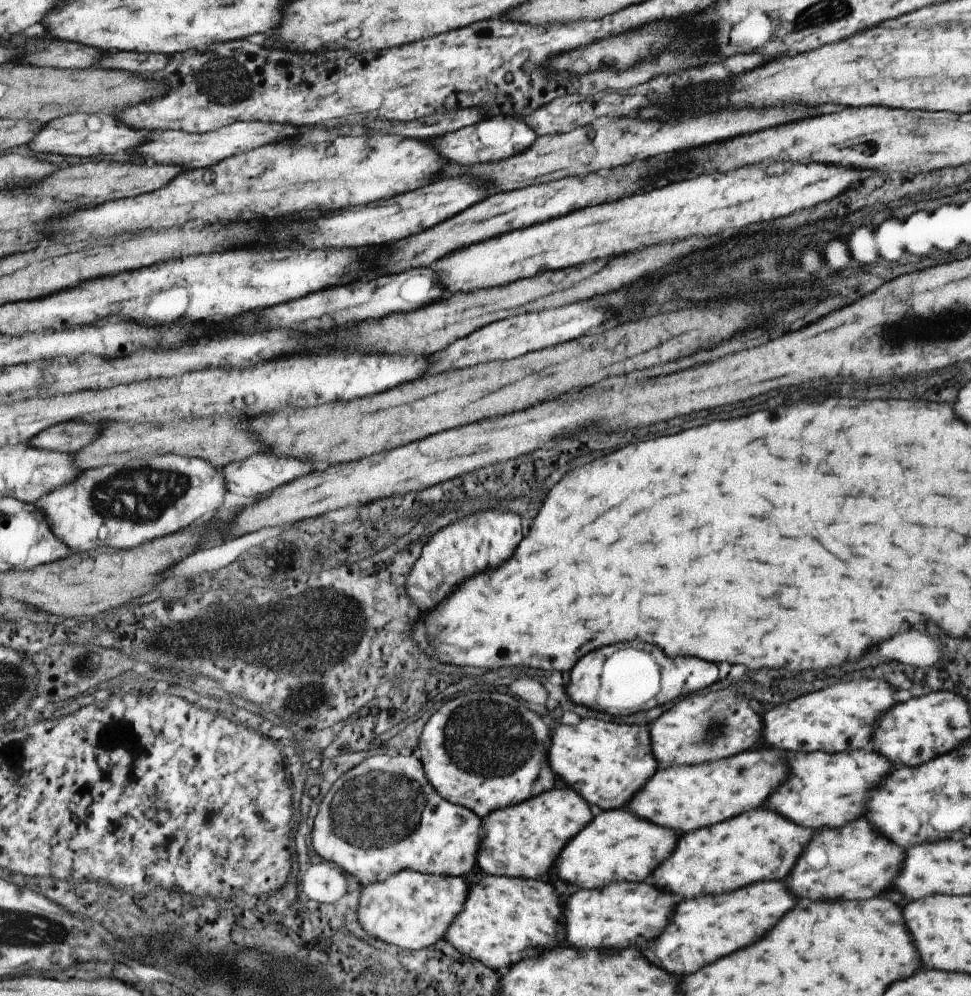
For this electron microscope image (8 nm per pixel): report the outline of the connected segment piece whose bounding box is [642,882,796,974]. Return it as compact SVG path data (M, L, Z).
M758 882L730 894L684 900L676 906L676 914L664 934L652 940L642 954L670 974L692 974L738 948L758 942L794 906L796 898L784 882Z

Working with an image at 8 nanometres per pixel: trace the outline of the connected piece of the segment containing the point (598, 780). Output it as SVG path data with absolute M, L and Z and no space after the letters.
M582 719L576 726L561 725L552 732L552 742L549 748L549 766L562 778L570 788L582 794L586 802L592 806L600 806L602 810L614 810L626 806L634 794L646 784L646 780L656 772L658 762L650 752L650 732L644 726L630 726L630 724L616 724L604 720Z

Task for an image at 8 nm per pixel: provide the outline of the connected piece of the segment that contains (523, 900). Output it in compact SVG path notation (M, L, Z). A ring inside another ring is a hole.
M483 874L481 881L470 884L463 909L448 927L444 939L462 954L479 960L484 966L490 966L497 972L502 972L509 969L510 966L514 966L518 960L528 958L526 954L528 954L530 946L534 946L534 948L562 946L562 942L566 940L566 934L562 932L562 902L560 902L554 886L548 882Z

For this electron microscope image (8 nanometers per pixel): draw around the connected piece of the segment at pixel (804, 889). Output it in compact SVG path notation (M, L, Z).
M860 818L844 828L820 830L798 858L788 886L798 898L864 900L878 896L882 890L892 886L892 880L902 870L902 858L902 846L878 834L866 818Z

